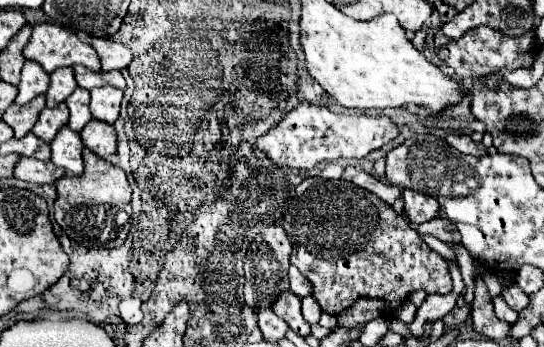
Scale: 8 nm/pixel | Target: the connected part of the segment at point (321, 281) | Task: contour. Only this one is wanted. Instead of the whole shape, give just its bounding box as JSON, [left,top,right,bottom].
[282,176,452,316]

